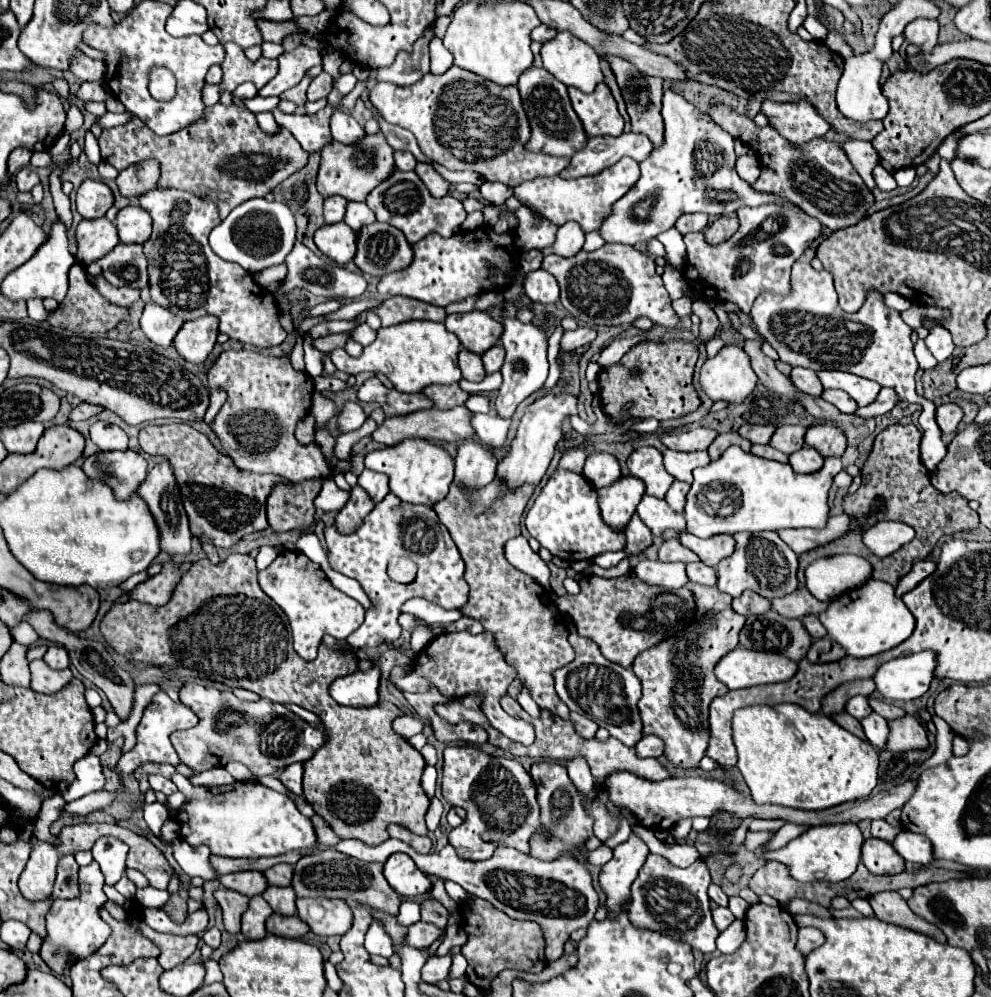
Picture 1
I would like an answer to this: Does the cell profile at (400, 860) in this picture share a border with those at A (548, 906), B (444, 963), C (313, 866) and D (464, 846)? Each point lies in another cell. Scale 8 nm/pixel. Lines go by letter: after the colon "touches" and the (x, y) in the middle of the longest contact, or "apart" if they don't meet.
A: touches (417, 866)
B: apart
C: touches (390, 885)
D: apart

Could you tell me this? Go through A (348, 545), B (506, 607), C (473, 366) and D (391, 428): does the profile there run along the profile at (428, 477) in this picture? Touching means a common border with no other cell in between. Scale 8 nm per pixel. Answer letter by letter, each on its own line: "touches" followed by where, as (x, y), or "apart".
A: touches (407, 502)
B: touches (445, 496)
C: apart
D: touches (412, 437)

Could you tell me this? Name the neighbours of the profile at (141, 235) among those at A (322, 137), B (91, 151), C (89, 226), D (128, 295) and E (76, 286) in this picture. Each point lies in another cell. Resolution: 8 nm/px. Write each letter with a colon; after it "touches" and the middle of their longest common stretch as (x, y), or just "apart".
A: apart
B: apart
C: touches (117, 231)
D: apart
E: apart

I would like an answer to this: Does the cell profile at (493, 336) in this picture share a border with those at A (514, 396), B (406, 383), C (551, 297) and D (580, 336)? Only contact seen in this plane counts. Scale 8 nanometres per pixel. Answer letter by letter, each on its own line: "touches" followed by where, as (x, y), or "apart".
A: touches (503, 331)
B: touches (453, 333)
C: apart
D: apart

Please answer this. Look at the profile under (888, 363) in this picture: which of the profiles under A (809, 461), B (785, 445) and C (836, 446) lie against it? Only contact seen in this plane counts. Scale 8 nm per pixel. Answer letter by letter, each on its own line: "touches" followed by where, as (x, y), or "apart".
A: apart
B: apart
C: apart

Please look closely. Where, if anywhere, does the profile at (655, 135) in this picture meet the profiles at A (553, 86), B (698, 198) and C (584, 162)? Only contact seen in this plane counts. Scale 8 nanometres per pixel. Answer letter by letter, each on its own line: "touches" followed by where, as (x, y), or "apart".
A: apart
B: touches (662, 119)
C: touches (645, 135)

